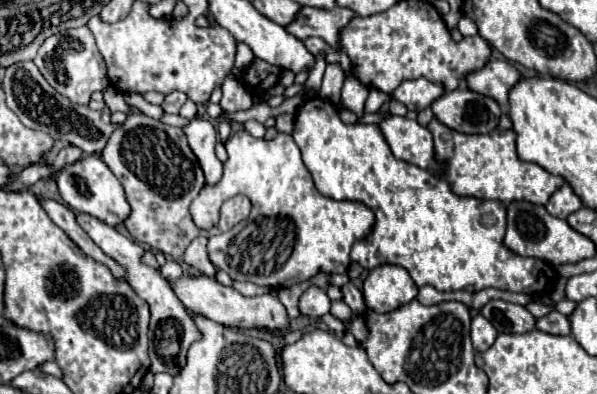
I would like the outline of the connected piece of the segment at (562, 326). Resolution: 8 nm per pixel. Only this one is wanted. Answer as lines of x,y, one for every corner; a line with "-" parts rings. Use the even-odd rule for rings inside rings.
552,311
546,317
540,317
536,321
536,329
538,327
540,327
540,331
550,333
550,335
570,335
572,333
568,317
562,315
562,313
558,313
558,311

